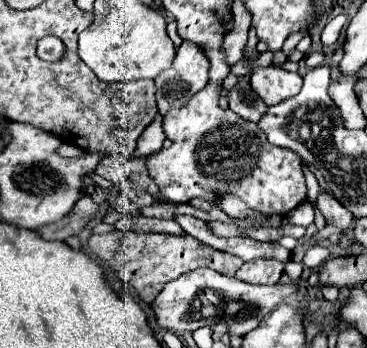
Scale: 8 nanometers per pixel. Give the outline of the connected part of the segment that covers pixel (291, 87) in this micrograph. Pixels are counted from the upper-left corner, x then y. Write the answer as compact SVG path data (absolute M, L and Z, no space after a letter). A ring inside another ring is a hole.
M268 65L268 67L254 69L250 75L250 83L252 83L252 89L260 95L260 99L268 107L272 107L282 103L284 99L298 95L302 87L302 77L282 67Z

